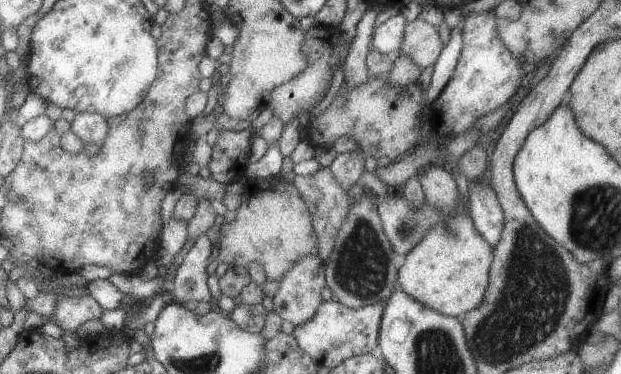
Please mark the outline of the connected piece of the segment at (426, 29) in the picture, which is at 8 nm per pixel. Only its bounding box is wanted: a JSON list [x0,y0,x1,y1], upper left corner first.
[398,17,442,71]

